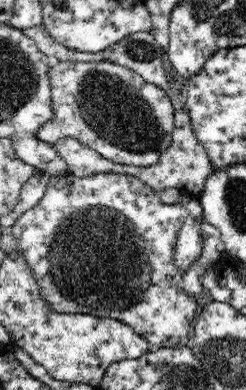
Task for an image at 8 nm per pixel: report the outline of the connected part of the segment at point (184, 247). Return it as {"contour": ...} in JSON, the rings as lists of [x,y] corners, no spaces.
{"contour":[[[189,214],[178,231],[173,252],[174,265],[178,266],[178,269],[182,272],[186,272],[194,262],[197,262],[198,256],[201,256],[202,252],[200,222]]]}

